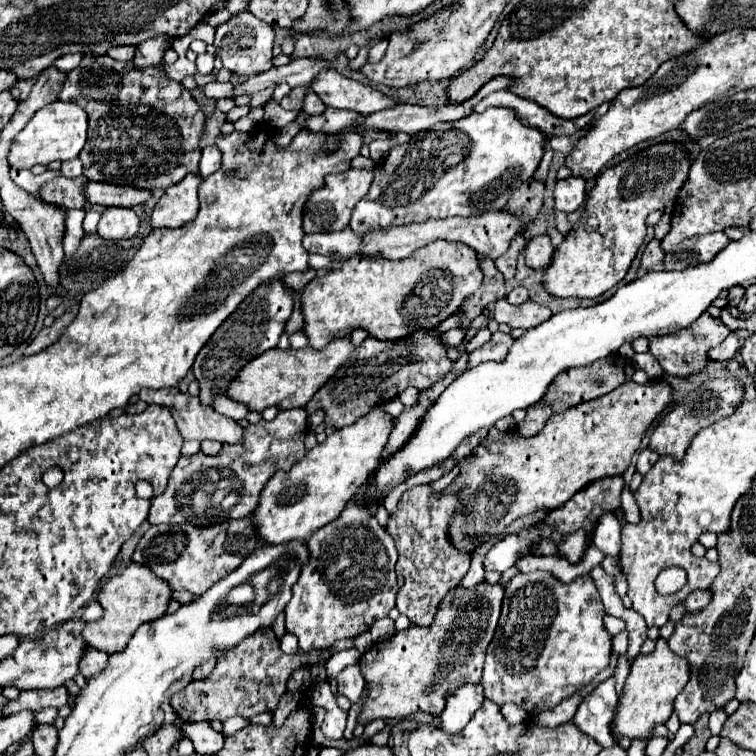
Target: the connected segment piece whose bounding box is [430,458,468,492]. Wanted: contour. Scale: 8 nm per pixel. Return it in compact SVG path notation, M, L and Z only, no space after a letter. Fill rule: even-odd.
M462 458L462 462L460 462L460 464L458 464L458 466L454 468L454 470L450 470L448 474L444 474L444 476L442 476L440 480L436 480L436 482L430 482L430 486L432 486L432 490L436 490L436 492L440 492L440 490L444 490L444 488L446 488L446 486L448 486L448 484L452 482L452 478L454 478L454 476L458 474L458 470L460 470L460 466L462 466L462 464L466 462L466 460L468 460L468 458Z

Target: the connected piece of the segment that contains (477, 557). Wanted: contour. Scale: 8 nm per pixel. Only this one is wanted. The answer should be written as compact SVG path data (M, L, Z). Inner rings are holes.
M476 550L474 554L472 554L472 562L470 562L470 570L464 574L464 578L462 578L462 586L464 588L468 588L468 586L474 586L474 584L478 584L478 582L482 582L484 580L484 568L482 568L482 554L480 554L480 550Z

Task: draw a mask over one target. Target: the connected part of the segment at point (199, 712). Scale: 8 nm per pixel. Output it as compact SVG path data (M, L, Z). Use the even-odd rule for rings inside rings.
M258 630L244 638L236 650L228 650L224 658L218 658L216 668L204 680L192 680L184 690L172 696L172 708L186 722L224 722L230 716L252 718L262 712L274 712L280 696L286 692L286 682L294 670L306 666L308 656L286 656L280 650L280 642L274 632Z

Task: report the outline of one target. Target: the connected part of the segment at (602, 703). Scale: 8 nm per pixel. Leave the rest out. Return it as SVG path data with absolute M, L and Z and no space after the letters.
M614 674L602 682L598 688L594 688L578 706L572 722L578 730L584 734L592 736L600 746L610 748L616 744L612 732L610 732L610 722L616 712L616 702L618 694L614 690Z

